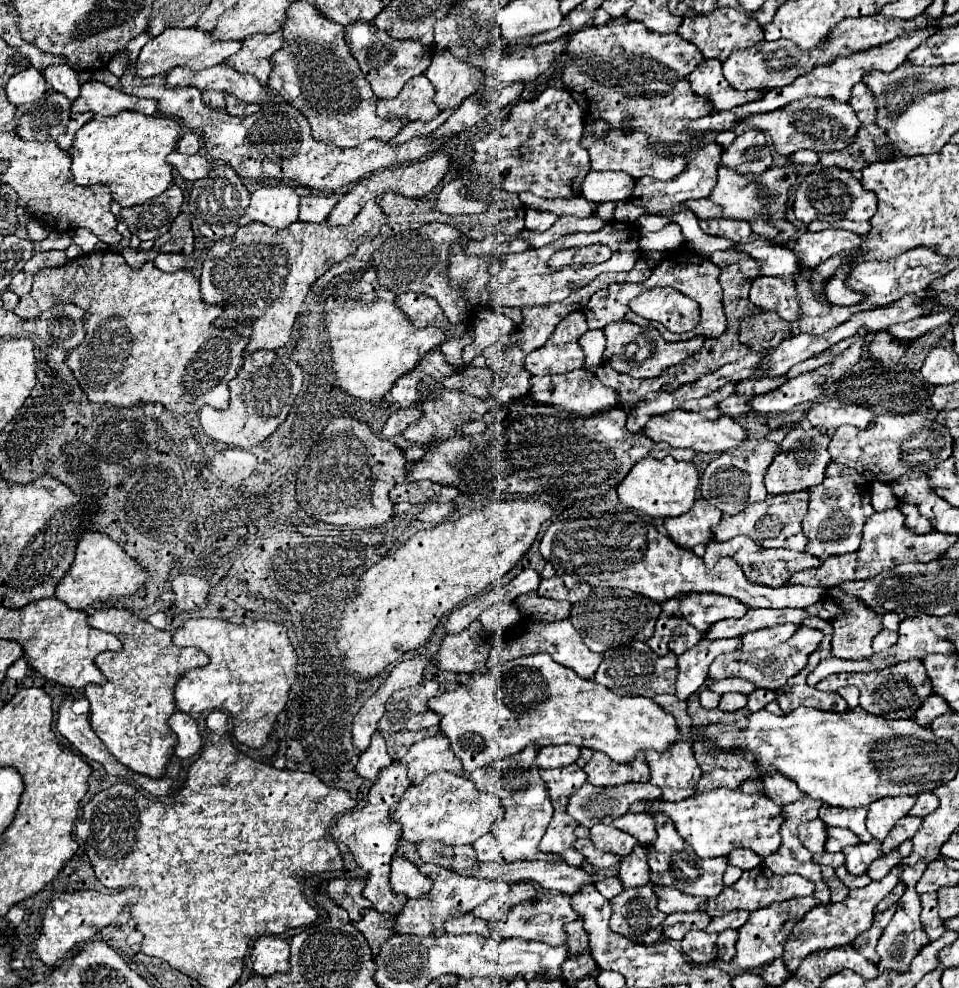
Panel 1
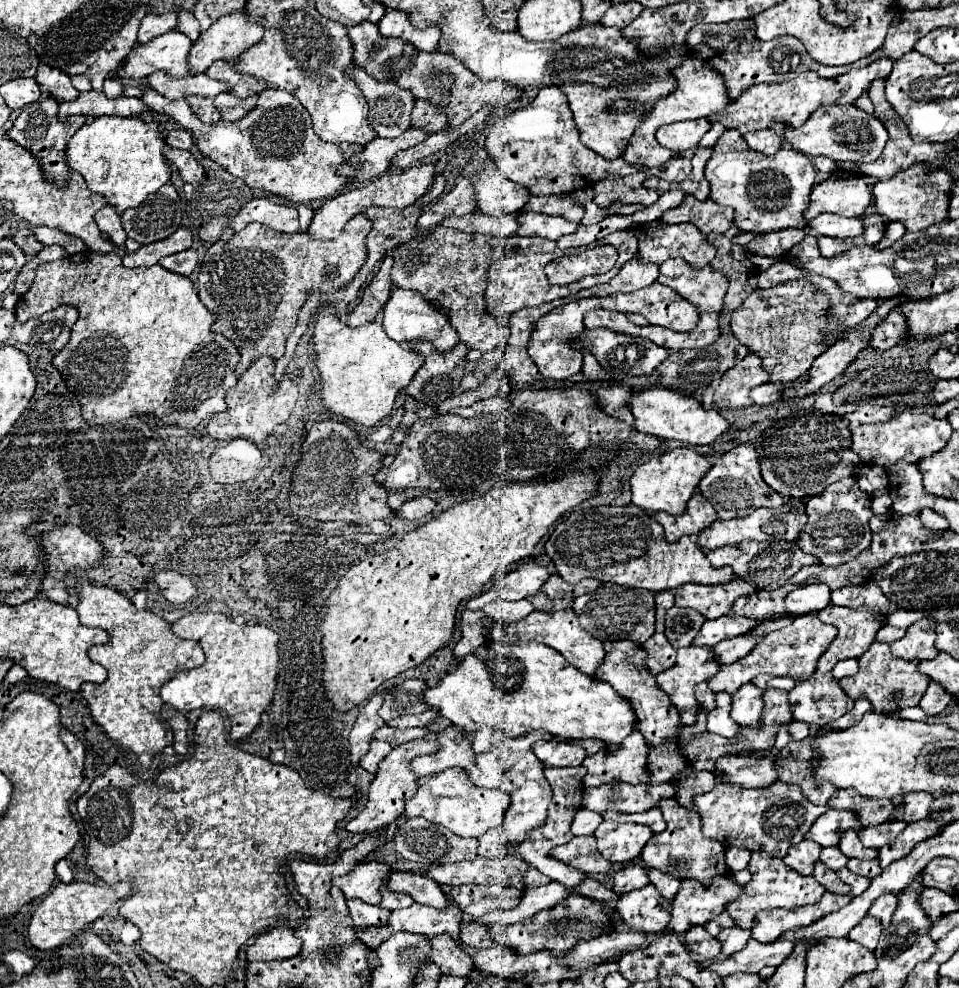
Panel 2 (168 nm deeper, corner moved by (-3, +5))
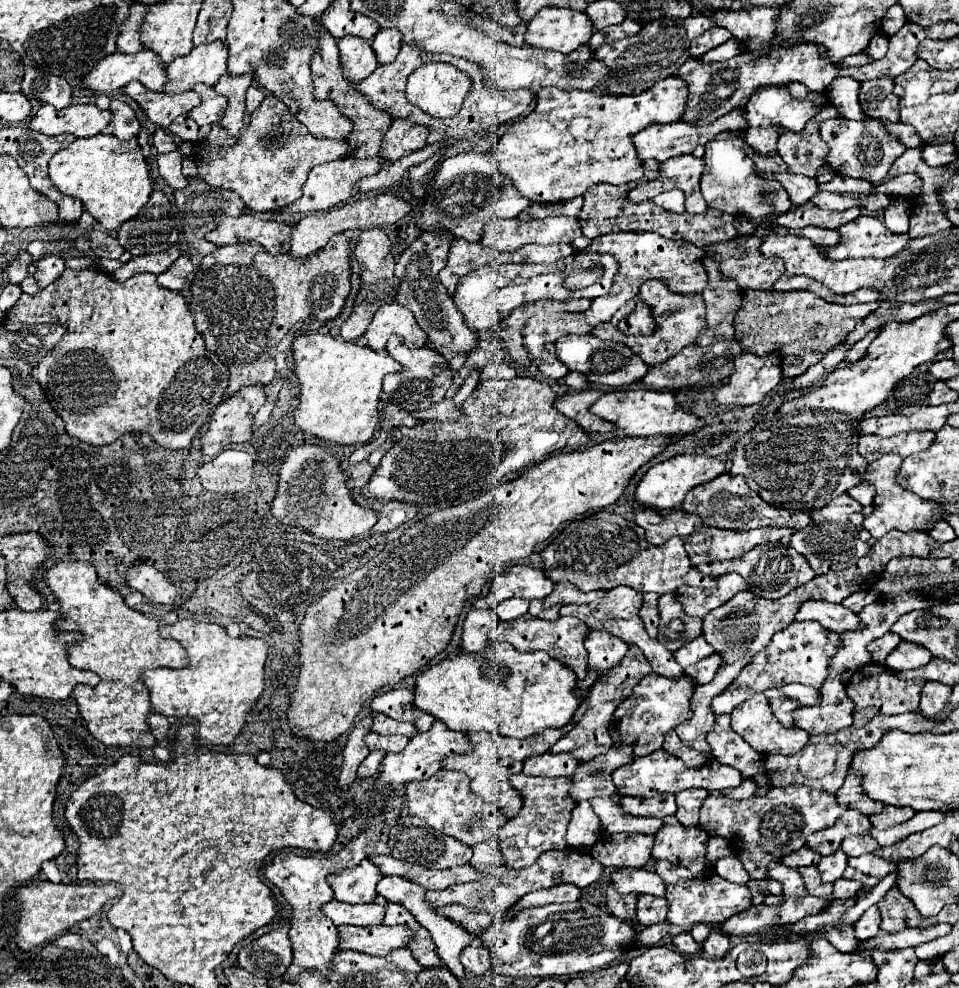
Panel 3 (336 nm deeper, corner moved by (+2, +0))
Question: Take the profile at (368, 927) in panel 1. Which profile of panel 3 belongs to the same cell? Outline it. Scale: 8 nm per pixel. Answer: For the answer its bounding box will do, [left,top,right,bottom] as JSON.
[323,901,383,927]

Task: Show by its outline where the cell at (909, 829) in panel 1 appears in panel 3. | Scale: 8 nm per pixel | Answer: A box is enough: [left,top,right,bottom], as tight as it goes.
[841,835,879,857]

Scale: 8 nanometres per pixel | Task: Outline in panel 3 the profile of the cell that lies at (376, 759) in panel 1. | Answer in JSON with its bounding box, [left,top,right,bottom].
[357,751,385,779]

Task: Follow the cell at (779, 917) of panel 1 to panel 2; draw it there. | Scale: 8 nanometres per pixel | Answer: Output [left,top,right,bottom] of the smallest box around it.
[752,892,852,942]

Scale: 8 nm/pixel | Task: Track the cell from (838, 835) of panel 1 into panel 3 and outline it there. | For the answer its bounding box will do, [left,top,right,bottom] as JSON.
[849,855,897,879]

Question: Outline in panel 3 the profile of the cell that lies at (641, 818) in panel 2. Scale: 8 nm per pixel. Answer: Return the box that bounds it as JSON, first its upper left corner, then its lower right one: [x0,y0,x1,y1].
[591,797,663,835]

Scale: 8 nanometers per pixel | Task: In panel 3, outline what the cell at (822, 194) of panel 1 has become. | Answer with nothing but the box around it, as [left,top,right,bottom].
[775,199,861,229]

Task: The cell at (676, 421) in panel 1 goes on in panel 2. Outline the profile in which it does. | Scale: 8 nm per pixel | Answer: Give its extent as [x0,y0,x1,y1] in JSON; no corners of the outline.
[628,386,730,444]

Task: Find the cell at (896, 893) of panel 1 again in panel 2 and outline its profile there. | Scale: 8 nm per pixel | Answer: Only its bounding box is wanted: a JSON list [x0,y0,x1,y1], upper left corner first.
[868,894,898,928]

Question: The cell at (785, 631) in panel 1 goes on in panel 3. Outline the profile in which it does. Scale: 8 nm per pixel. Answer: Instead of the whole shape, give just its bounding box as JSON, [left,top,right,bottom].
[685,653,723,683]

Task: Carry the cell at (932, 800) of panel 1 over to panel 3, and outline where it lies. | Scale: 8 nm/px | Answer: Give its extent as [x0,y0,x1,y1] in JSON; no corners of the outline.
[871,807,915,829]

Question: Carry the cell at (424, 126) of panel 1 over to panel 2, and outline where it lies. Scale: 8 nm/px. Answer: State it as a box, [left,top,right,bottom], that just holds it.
[338,128,428,182]

